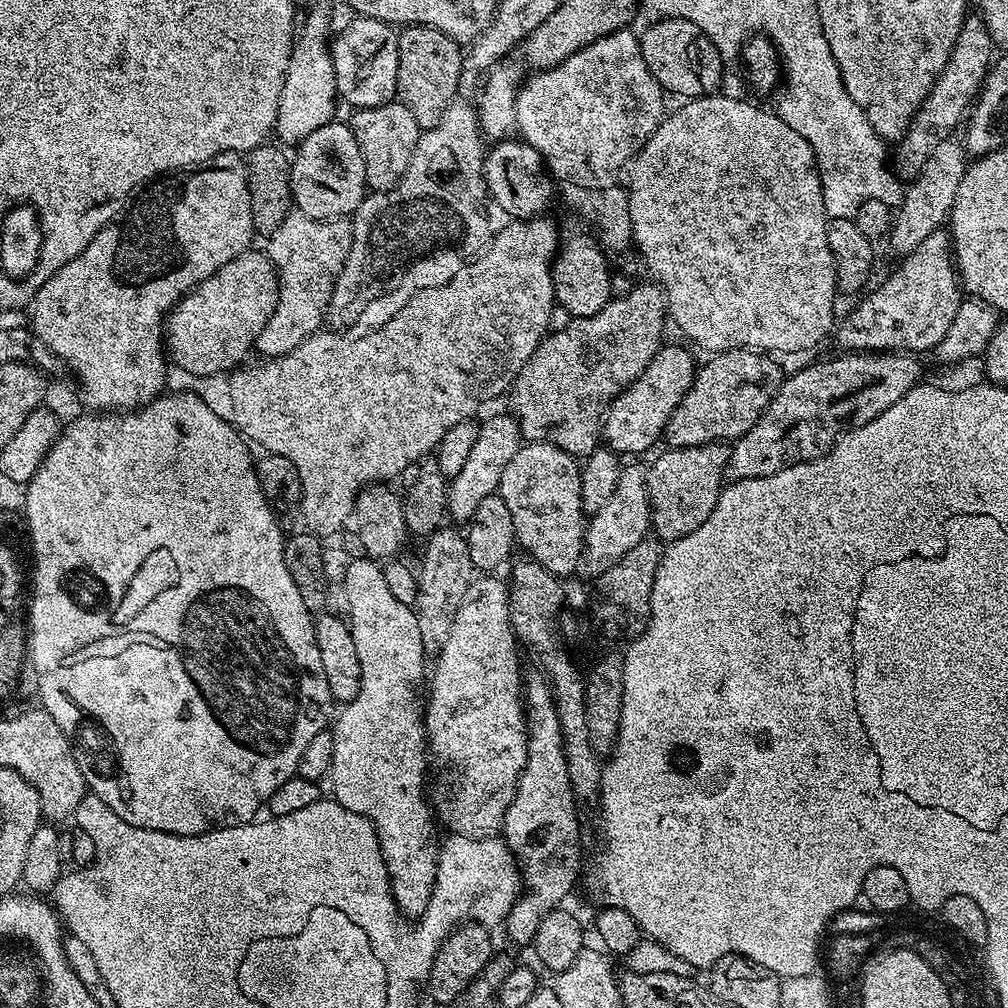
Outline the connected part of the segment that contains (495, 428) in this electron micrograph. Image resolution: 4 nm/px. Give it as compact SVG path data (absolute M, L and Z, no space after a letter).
M492 416L488 421L483 421L478 430L478 442L474 442L468 460L447 485L447 515L461 522L471 520L482 498L493 495L499 489L502 470L506 470L510 458L514 458L521 446L522 437L515 416Z

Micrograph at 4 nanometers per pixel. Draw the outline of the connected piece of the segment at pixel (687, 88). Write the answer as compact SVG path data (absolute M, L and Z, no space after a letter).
M666 16L655 21L645 32L639 33L642 59L654 74L665 93L672 92L679 98L710 96L721 91L720 83L724 80L725 57L710 42L710 38L701 28L694 26L686 18Z

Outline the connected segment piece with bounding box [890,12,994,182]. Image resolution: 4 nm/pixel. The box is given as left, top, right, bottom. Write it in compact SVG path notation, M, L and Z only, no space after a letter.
M969 13L964 19L962 30L955 40L954 50L951 51L942 74L935 80L930 94L911 119L910 126L893 147L890 164L898 180L902 182L915 180L922 166L926 164L926 159L934 152L934 148L953 135L952 130L959 122L961 125L991 69L994 60L992 52L994 53L994 45L985 20L979 13Z

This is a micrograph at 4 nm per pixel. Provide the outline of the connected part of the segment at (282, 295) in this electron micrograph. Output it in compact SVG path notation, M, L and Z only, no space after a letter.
M299 210L286 214L282 226L267 237L266 251L276 267L276 277L280 283L278 306L270 314L270 322L262 326L254 345L261 357L281 356L294 350L306 338L321 331L328 314L328 303L334 294L338 274L346 266L346 258L352 245L352 222L348 218L315 220Z

